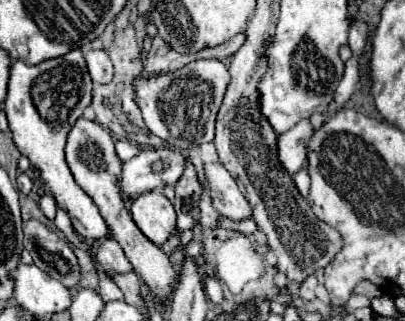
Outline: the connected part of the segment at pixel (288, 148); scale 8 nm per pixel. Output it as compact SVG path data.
M301 120L289 132L277 138L277 158L281 166L289 172L289 176L297 174L305 166L307 160L307 140L313 134L313 126L309 120Z

